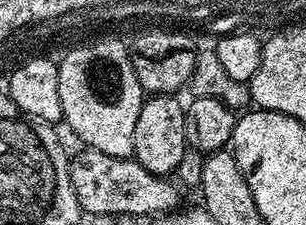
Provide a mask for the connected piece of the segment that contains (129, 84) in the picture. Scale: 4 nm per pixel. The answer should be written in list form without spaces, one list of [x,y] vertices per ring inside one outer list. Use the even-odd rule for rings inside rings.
[[[106,37],[110,39],[98,39],[95,43],[83,42],[74,45],[63,59],[57,60],[58,84],[60,85],[60,105],[62,106],[62,119],[72,130],[78,134],[78,139],[91,151],[108,153],[108,157],[120,157],[128,159],[134,153],[134,134],[136,133],[136,117],[140,117],[140,109],[144,102],[144,92],[136,73],[132,69],[132,61],[129,58],[128,47],[121,43],[118,37]],[[96,57],[112,57],[112,61],[120,61],[124,67],[124,85],[122,85],[122,101],[116,105],[100,103],[92,95],[86,83],[86,63]]]

